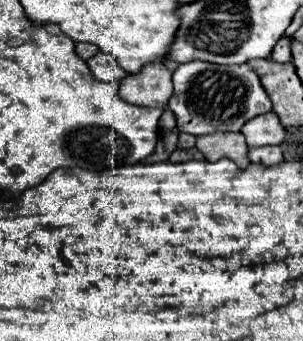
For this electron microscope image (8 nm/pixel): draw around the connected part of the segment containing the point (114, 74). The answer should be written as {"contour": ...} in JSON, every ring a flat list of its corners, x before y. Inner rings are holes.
{"contour":[[97,53,95,57,91,57,87,61,87,65,89,65,93,77,99,81,117,81,119,83,127,75,127,71,123,67,119,67,117,61,113,61,113,57,109,57,107,53]]}

